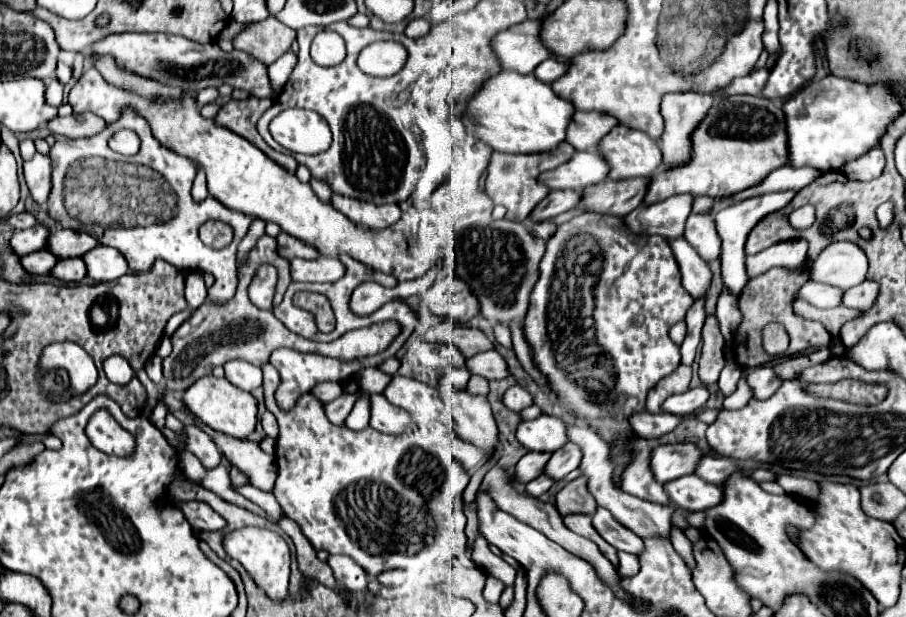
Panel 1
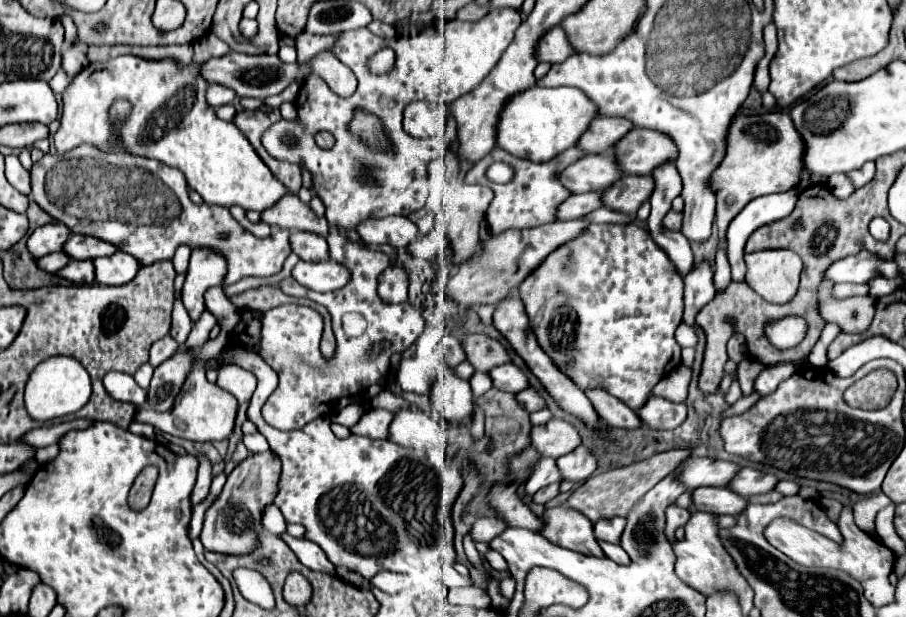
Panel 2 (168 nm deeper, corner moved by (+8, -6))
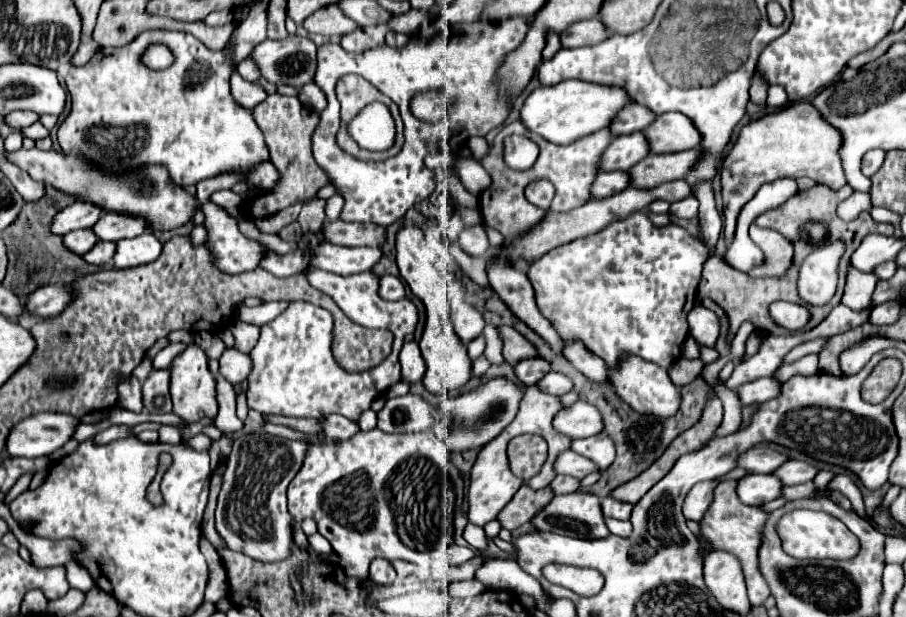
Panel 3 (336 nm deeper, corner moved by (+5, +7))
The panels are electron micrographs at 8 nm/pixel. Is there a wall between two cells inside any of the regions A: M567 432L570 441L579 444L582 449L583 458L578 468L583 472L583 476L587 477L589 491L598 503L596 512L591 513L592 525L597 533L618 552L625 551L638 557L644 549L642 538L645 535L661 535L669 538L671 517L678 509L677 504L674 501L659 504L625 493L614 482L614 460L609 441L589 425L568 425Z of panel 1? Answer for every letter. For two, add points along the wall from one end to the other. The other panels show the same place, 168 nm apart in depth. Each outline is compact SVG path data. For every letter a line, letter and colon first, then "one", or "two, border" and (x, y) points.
A: two, border (598, 507), (606, 508), (620, 522), (642, 537)

